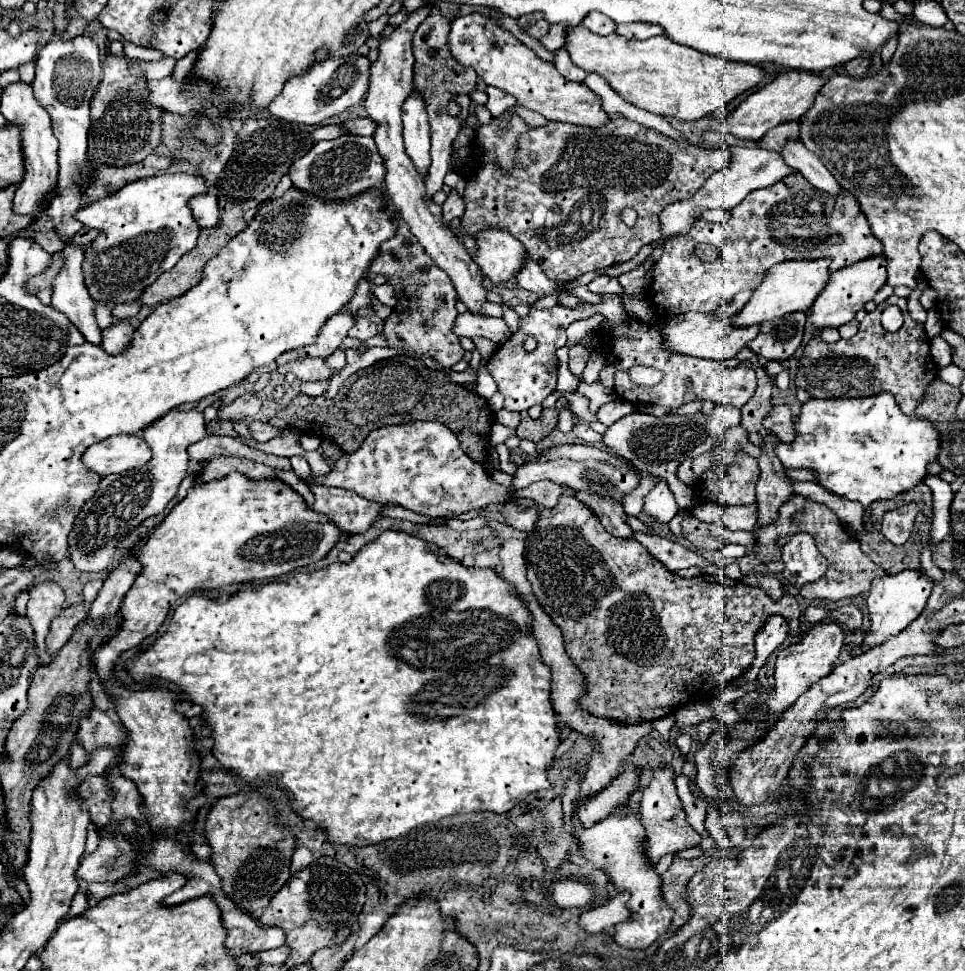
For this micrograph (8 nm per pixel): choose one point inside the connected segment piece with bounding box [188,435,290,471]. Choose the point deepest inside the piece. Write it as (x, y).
(211, 446)

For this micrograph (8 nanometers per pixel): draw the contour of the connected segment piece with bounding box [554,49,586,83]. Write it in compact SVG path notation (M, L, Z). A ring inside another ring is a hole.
M560 49L560 51L556 51L554 53L554 65L556 65L556 69L558 69L558 73L564 77L564 79L568 79L568 81L578 81L578 83L584 83L586 81L586 71L582 71L580 67L576 67L572 61L570 61L570 57L568 57L568 53L564 51L564 49Z

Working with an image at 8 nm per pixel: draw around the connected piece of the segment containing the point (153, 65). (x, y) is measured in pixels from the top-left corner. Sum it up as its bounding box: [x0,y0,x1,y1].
[130,57,176,79]

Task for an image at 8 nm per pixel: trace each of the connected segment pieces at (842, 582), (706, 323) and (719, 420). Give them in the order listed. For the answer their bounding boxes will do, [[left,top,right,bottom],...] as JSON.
[[752,495,886,601],[664,311,760,361],[604,405,740,509]]

